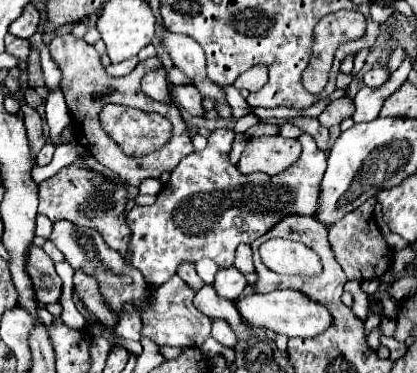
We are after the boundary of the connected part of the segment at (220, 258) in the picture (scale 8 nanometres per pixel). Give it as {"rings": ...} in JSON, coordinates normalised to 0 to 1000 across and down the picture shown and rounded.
{"rings":[[[511,349],[492,402],[458,408],[434,429],[434,456],[410,461],[410,483],[405,493],[391,499],[372,547],[362,552],[324,547],[305,568],[305,601],[314,611],[314,654],[309,654],[314,708],[343,735],[362,788],[372,783],[372,772],[400,756],[424,729],[424,713],[439,702],[472,702],[477,692],[506,692],[520,702],[525,718],[549,718],[564,697],[564,670],[573,654],[583,649],[602,654],[607,643],[645,622],[683,579],[755,574],[755,547],[765,531],[765,483],[775,477],[784,418],[779,408],[765,408],[746,365],[736,359],[722,365],[727,408],[717,429],[664,472],[640,472],[631,461],[578,466],[573,450],[549,434],[559,370],[564,370],[559,349]]]}

